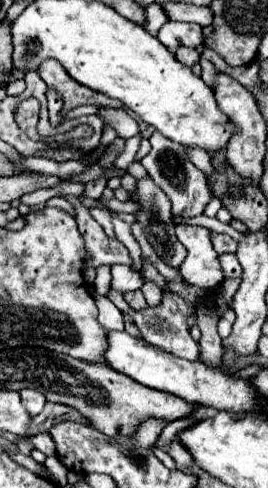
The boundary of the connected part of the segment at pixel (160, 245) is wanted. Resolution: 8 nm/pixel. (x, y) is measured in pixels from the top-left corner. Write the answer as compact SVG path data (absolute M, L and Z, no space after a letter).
M146 175L136 181L136 189L130 193L130 201L140 205L136 221L144 227L144 235L152 249L168 267L178 269L186 257L186 249L176 239L168 197Z

